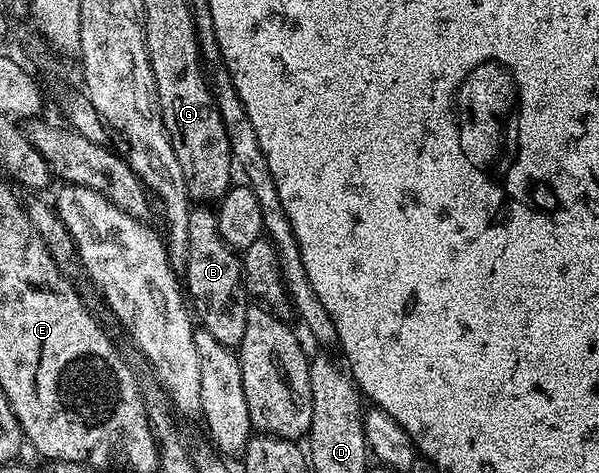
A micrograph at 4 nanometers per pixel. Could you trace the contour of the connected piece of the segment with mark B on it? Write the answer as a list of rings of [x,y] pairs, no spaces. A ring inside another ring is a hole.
[[[195,205],[188,216],[188,248],[184,269],[184,290],[192,303],[197,321],[198,318],[202,321],[199,322],[201,329],[211,333],[220,344],[237,348],[244,340],[248,305],[248,295],[242,280],[242,260],[236,250],[221,238],[217,213],[209,205]]]

